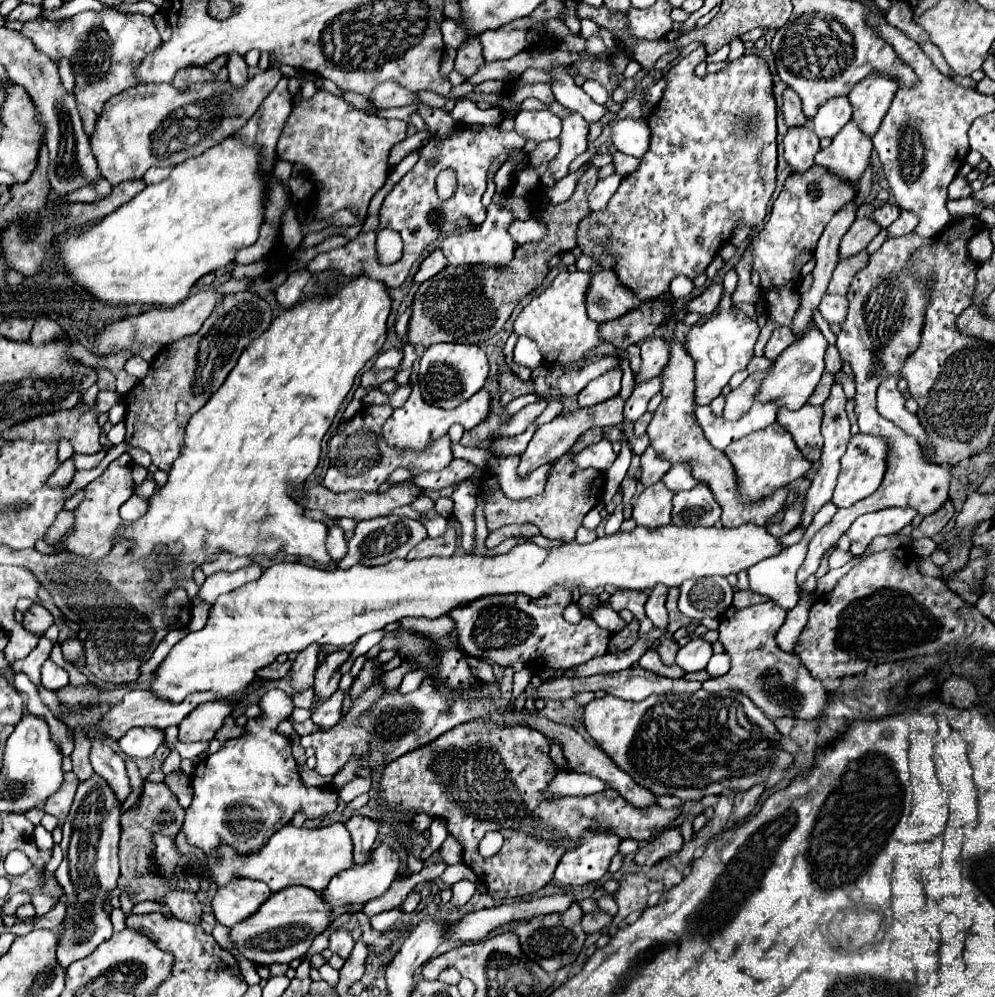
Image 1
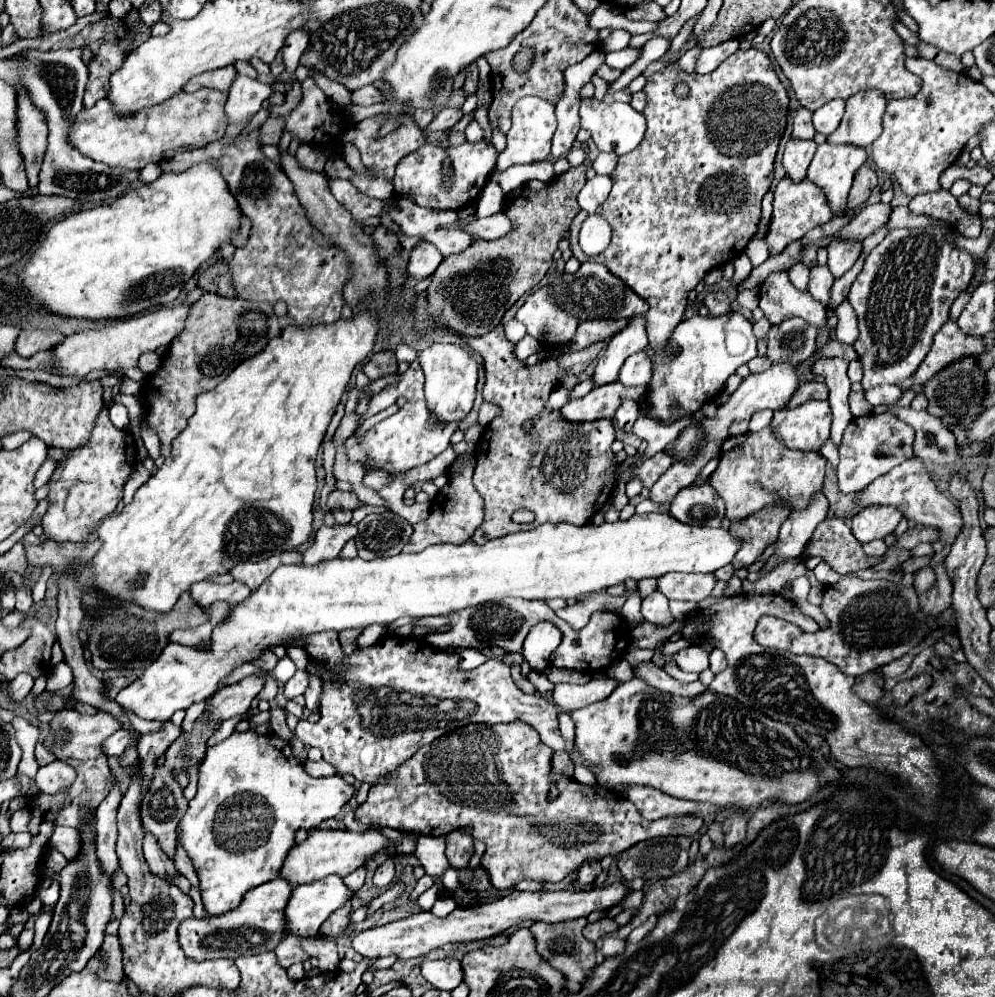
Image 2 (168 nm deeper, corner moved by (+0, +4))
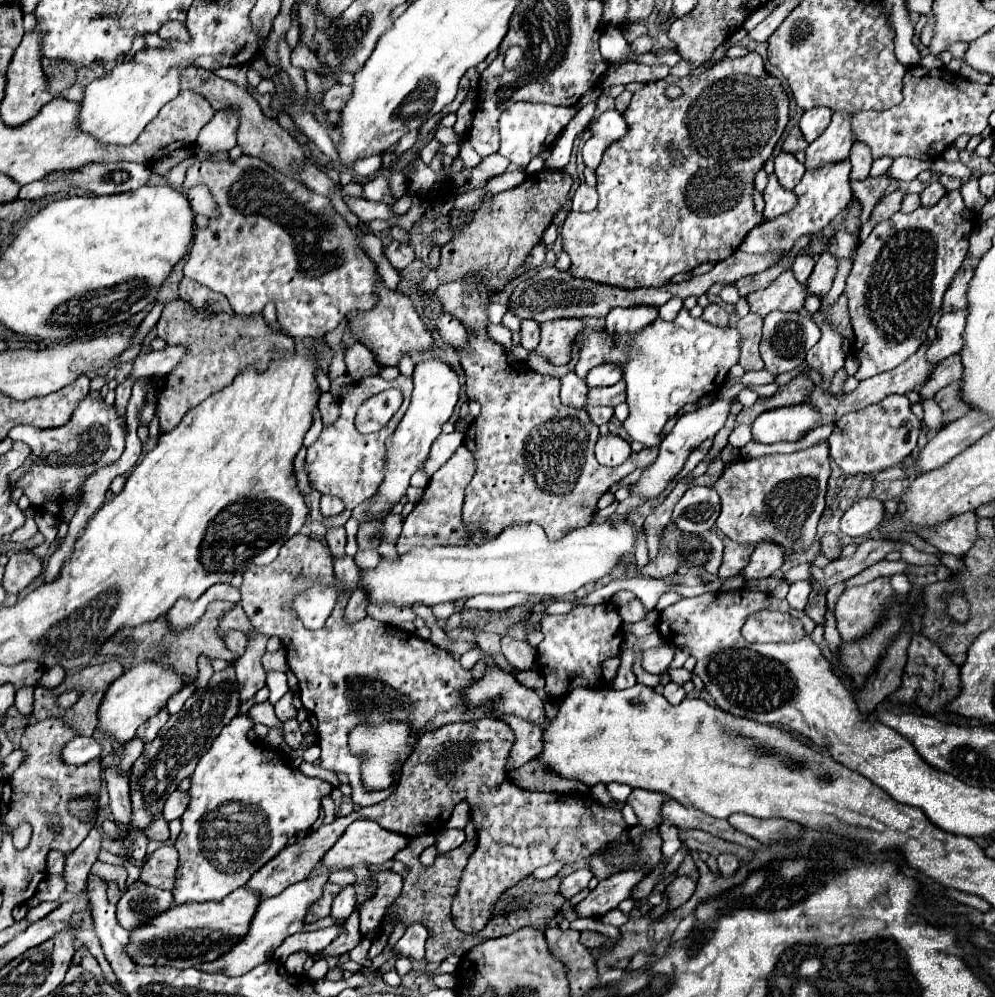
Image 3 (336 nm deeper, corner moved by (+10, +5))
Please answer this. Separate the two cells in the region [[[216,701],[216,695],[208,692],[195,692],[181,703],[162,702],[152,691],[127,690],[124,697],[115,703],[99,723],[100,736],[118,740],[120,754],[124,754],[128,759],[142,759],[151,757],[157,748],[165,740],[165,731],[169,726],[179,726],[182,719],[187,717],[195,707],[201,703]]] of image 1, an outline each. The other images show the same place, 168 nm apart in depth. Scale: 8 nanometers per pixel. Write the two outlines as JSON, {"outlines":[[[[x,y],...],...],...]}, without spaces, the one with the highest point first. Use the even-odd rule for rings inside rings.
{"outlines":[[[[127,690],[124,697],[115,703],[99,723],[100,736],[111,739],[121,739],[127,731],[138,727],[155,727],[156,729],[166,729],[169,726],[179,726],[182,719],[187,717],[195,707],[201,703],[208,703],[209,701],[216,701],[216,695],[208,692],[195,692],[181,703],[162,702],[152,691],[144,690]]],[[[155,727],[133,728],[118,739],[120,754],[128,759],[151,757],[165,740],[165,731]]]]}

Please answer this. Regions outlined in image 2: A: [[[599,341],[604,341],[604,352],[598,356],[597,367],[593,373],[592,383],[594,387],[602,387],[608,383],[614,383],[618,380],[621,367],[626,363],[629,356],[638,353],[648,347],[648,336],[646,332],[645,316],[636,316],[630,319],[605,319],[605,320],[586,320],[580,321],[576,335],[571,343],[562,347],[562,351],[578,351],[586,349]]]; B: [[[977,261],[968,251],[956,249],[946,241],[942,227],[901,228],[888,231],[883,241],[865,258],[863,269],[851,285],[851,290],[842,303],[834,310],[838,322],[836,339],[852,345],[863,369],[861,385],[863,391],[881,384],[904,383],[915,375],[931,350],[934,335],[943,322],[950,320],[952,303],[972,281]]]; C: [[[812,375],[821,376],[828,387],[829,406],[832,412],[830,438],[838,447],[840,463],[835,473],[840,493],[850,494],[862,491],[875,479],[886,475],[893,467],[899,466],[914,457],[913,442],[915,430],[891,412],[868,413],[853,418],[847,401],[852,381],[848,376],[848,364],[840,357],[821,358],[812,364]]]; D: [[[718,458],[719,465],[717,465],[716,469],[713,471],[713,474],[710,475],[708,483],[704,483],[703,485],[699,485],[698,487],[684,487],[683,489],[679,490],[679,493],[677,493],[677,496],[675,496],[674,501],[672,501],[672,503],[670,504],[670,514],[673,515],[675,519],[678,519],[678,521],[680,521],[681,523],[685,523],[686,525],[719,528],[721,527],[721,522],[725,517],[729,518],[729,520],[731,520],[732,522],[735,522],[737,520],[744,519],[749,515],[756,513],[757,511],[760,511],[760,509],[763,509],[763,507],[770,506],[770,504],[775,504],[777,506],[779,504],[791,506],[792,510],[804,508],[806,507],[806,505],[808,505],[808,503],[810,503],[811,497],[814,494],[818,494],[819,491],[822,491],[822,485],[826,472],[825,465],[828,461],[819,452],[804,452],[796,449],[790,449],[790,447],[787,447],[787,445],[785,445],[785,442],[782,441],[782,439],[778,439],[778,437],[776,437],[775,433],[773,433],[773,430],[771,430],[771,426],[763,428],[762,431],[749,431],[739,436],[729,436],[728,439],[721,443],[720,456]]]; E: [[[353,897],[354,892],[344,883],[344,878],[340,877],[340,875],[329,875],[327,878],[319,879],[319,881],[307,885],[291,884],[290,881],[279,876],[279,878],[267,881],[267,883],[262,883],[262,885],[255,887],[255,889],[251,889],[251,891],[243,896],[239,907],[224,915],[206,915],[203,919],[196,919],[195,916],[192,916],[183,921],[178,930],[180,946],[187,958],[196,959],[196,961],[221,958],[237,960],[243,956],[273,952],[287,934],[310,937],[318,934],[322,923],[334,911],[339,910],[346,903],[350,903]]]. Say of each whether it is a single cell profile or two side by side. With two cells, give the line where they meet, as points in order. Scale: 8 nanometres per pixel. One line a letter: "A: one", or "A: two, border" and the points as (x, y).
A: two, border (630, 320), (617, 334), (614, 334), (605, 343)
B: two, border (847, 299), (856, 314), (858, 323), (858, 335), (852, 345)
C: two, border (854, 418), (844, 429), (839, 447)
D: two, border (707, 484), (723, 502), (726, 516)
E: two, border (296, 885), (290, 893), (284, 908), (286, 928), (290, 933)

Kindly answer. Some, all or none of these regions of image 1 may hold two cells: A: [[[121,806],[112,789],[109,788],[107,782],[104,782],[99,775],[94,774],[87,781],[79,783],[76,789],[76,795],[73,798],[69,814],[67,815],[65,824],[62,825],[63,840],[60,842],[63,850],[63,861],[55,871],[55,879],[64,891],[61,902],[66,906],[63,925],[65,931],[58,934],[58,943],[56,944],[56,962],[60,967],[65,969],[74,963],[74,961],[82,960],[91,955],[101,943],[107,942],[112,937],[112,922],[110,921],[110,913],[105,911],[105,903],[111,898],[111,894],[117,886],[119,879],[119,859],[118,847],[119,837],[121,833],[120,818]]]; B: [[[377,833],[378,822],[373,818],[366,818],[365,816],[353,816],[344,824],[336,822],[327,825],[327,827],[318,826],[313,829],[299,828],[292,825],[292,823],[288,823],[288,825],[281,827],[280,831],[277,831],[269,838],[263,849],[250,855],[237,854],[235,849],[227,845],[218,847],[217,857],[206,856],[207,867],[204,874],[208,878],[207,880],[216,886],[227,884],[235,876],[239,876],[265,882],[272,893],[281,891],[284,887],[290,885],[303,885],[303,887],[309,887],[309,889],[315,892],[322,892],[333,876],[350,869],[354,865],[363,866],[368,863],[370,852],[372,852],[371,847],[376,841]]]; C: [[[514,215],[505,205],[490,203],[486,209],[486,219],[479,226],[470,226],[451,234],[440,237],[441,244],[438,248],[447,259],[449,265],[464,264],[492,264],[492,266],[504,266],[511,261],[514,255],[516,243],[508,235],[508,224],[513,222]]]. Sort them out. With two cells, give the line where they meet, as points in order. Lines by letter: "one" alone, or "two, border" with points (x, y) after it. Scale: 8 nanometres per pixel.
A: one
B: two, border (344, 823), (352, 840), (352, 860), (354, 864)
C: one

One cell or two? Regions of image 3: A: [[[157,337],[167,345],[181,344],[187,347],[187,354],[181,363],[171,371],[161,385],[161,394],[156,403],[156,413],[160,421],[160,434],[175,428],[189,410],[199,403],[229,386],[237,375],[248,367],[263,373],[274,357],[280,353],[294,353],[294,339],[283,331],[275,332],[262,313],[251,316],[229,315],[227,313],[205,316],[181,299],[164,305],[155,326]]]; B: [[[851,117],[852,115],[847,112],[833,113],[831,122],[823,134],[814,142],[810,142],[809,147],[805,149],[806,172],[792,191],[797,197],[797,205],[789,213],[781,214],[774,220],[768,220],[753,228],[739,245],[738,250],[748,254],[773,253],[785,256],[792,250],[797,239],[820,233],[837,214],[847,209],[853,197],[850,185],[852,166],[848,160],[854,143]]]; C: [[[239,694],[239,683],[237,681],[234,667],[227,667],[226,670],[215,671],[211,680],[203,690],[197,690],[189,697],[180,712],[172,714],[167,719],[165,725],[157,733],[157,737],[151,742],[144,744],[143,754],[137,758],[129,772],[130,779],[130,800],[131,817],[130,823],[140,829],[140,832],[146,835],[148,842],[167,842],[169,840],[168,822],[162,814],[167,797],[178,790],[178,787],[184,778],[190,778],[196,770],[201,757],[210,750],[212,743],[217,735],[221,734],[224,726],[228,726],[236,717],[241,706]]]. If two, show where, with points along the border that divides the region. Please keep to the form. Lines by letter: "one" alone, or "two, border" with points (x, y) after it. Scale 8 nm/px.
A: one
B: two, border (847, 160), (826, 163), (814, 169), (806, 170)
C: two, border (161, 813), (155, 813), (150, 824), (140, 829)

